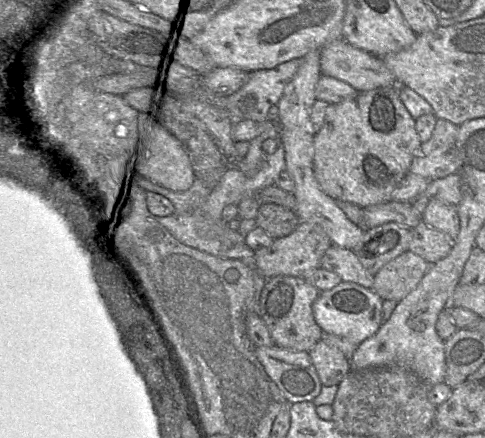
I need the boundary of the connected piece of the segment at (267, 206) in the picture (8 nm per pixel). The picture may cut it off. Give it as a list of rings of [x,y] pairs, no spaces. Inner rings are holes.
[[[262,203],[256,218],[261,227],[273,239],[291,234],[301,222],[295,210],[274,203]]]

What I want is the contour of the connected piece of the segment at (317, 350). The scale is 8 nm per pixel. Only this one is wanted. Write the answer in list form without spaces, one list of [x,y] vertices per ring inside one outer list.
[[[322,339],[309,351],[309,356],[324,386],[339,385],[351,371],[350,359]]]

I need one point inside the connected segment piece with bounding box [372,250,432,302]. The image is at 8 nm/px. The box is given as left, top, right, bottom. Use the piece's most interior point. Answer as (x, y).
(395, 280)

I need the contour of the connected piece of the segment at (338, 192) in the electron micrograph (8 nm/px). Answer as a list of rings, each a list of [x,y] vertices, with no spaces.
[[[400,84],[359,92],[356,97],[329,104],[325,121],[314,135],[314,172],[323,189],[335,201],[345,201],[363,209],[391,200],[397,185],[409,173],[422,142],[415,129],[416,120],[399,98]]]

